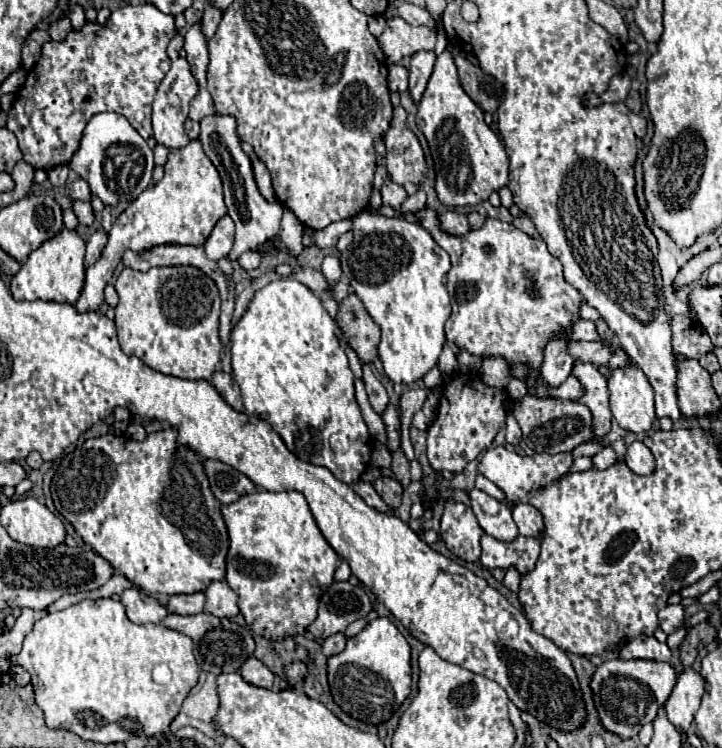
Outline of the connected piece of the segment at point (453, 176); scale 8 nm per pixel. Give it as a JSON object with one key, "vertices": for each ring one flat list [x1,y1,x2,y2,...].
{"vertices":[[445,50,443,54,437,56,435,70,433,70,427,90,419,102,417,126,425,134,433,162,435,162,435,192,447,208,477,206,477,204,485,202,491,196,491,192,499,192,503,186,509,184,509,156,505,152,505,146,501,144,497,134,485,124,483,110,463,92,459,78,457,78,457,68,453,64,449,50]]}

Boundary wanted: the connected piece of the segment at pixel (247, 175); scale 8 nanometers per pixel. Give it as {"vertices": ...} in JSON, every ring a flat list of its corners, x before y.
{"vertices":[[207,116,201,120,201,136,199,136,205,154,217,168,221,180,223,180,223,190,225,190,225,204,229,208,229,216,235,222,235,244,233,250,229,252,229,260,239,258,247,250,255,250,265,242,273,242,279,238,281,230,281,216,283,216,283,206,281,204,271,204,267,202,261,192,257,190,257,184,253,180,253,168,249,156,241,150,239,138,235,134,235,118,233,116]]}

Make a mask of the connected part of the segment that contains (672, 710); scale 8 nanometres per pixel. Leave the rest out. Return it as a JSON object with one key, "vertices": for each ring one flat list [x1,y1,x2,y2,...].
{"vertices":[[689,668,679,676,669,700,665,702,667,718,671,720,671,724,677,726,677,730,685,732,689,728,701,704,703,692,705,692,705,680,701,678,699,672]]}

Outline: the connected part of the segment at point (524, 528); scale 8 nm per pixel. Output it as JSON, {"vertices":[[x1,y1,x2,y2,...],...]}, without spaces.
{"vertices":[[517,504,513,508,513,520,517,522,519,534,543,540,545,526,543,526,543,518,537,508,533,508,531,504]]}

